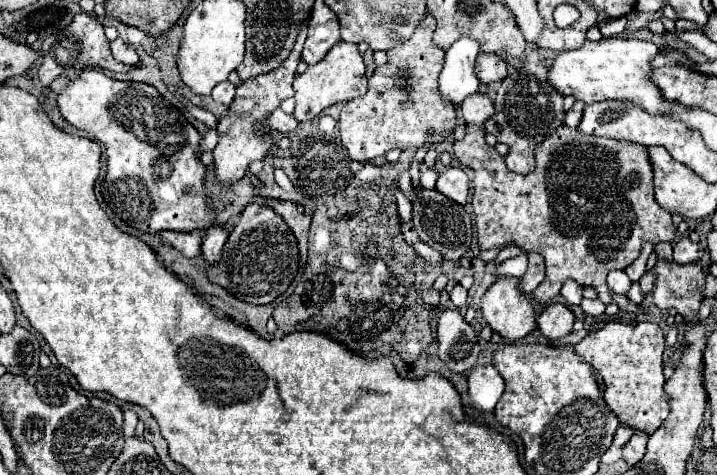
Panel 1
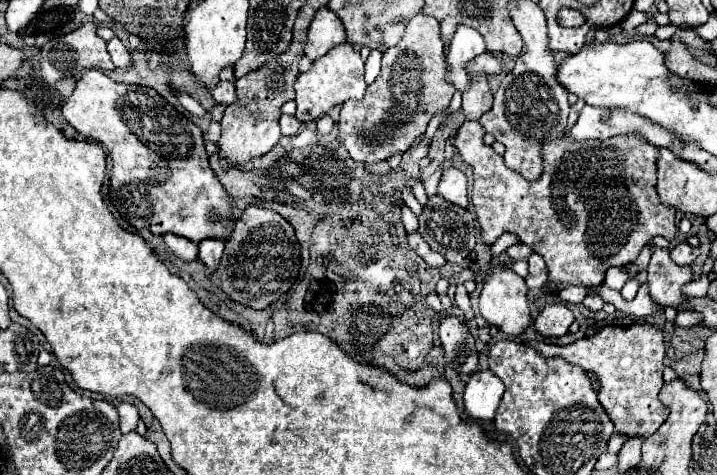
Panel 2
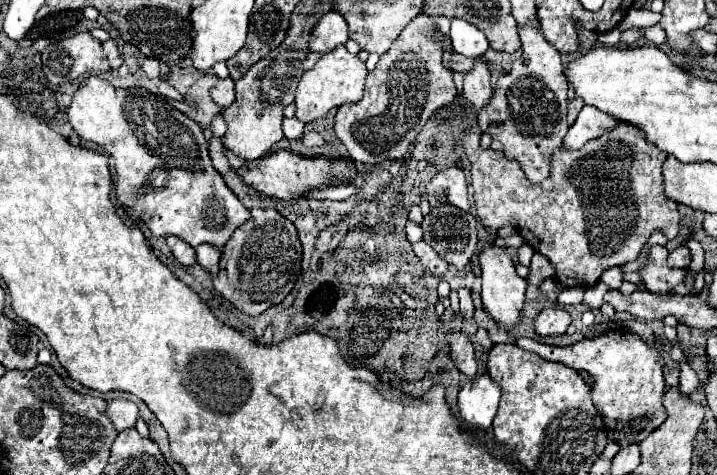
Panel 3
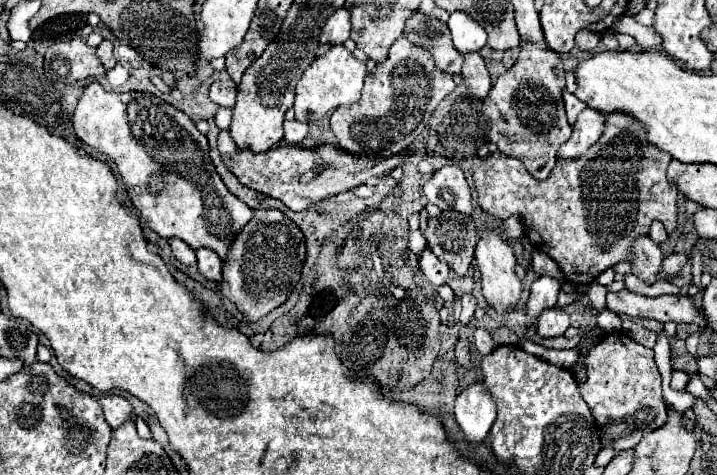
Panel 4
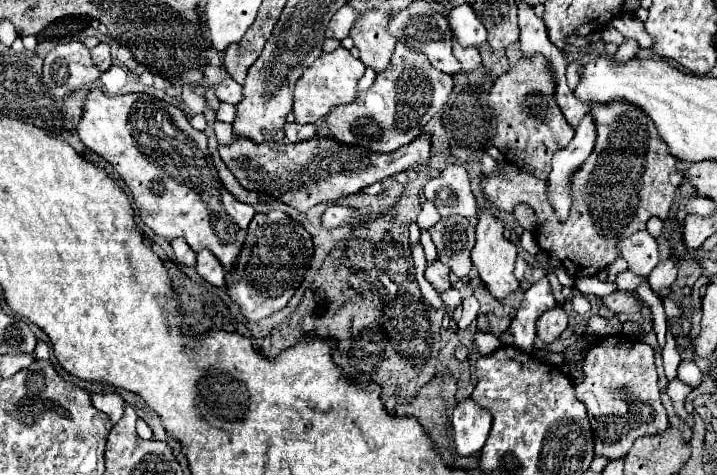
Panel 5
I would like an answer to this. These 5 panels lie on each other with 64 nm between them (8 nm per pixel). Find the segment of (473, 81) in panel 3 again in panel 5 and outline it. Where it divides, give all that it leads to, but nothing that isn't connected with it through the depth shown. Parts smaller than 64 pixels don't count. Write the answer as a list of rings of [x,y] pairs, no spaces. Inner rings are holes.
[[[452,36],[452,50],[456,54],[456,58],[462,64],[462,70],[474,70],[480,66],[480,54],[476,48],[460,48],[460,44],[456,44],[456,36]]]

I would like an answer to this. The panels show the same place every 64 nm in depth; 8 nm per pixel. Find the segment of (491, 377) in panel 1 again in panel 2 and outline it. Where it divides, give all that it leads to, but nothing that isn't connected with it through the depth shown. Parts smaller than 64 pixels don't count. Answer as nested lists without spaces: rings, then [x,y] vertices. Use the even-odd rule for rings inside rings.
[[[490,370],[472,374],[462,396],[468,418],[490,422],[498,410],[502,394],[504,394],[504,384]]]

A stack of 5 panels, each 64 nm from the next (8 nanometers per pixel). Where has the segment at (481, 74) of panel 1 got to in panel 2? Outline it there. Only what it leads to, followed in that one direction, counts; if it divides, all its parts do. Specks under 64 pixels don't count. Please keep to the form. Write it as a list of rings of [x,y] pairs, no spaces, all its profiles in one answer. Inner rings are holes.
[[[480,54],[472,60],[472,64],[468,64],[468,68],[464,68],[470,76],[478,74],[478,72],[486,72],[486,74],[500,74],[502,72],[502,66],[500,62],[492,56],[492,54]]]

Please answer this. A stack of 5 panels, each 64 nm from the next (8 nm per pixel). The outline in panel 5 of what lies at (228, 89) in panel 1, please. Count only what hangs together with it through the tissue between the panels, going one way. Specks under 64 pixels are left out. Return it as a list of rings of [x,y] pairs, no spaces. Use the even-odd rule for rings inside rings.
[[[228,76],[226,80],[222,80],[222,82],[216,86],[216,96],[218,96],[218,100],[222,100],[222,102],[238,104],[238,102],[242,100],[242,86]]]

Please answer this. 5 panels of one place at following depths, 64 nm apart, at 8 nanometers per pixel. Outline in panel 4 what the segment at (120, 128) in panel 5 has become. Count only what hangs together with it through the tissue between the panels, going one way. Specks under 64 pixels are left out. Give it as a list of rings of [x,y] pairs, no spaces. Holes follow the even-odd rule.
[[[90,84],[74,110],[72,122],[76,136],[84,144],[106,154],[116,164],[132,206],[158,236],[180,238],[194,250],[200,246],[210,248],[220,256],[220,260],[224,260],[236,232],[240,232],[240,228],[244,228],[252,218],[252,208],[228,192],[210,160],[206,136],[196,130],[194,122],[184,112],[148,92],[116,94],[106,92],[100,84]]]

